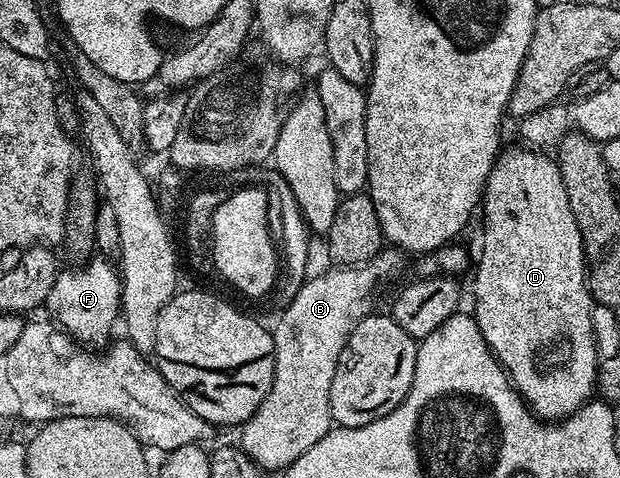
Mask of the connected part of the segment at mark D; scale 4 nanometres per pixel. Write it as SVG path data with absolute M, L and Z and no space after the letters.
M534 147L522 149L503 148L494 159L494 166L482 190L480 217L486 230L482 233L482 262L473 270L474 273L474 322L480 327L480 335L484 335L486 346L494 352L494 358L506 368L506 373L514 383L523 401L530 406L530 412L546 423L554 423L565 419L581 409L596 393L596 382L600 368L598 345L594 342L594 321L590 318L592 298L590 286L586 283L586 252L580 239L580 227L576 227L576 215L572 215L572 207L568 203L568 191L564 191L564 179L560 179L560 167L553 156L545 157L545 152Z

